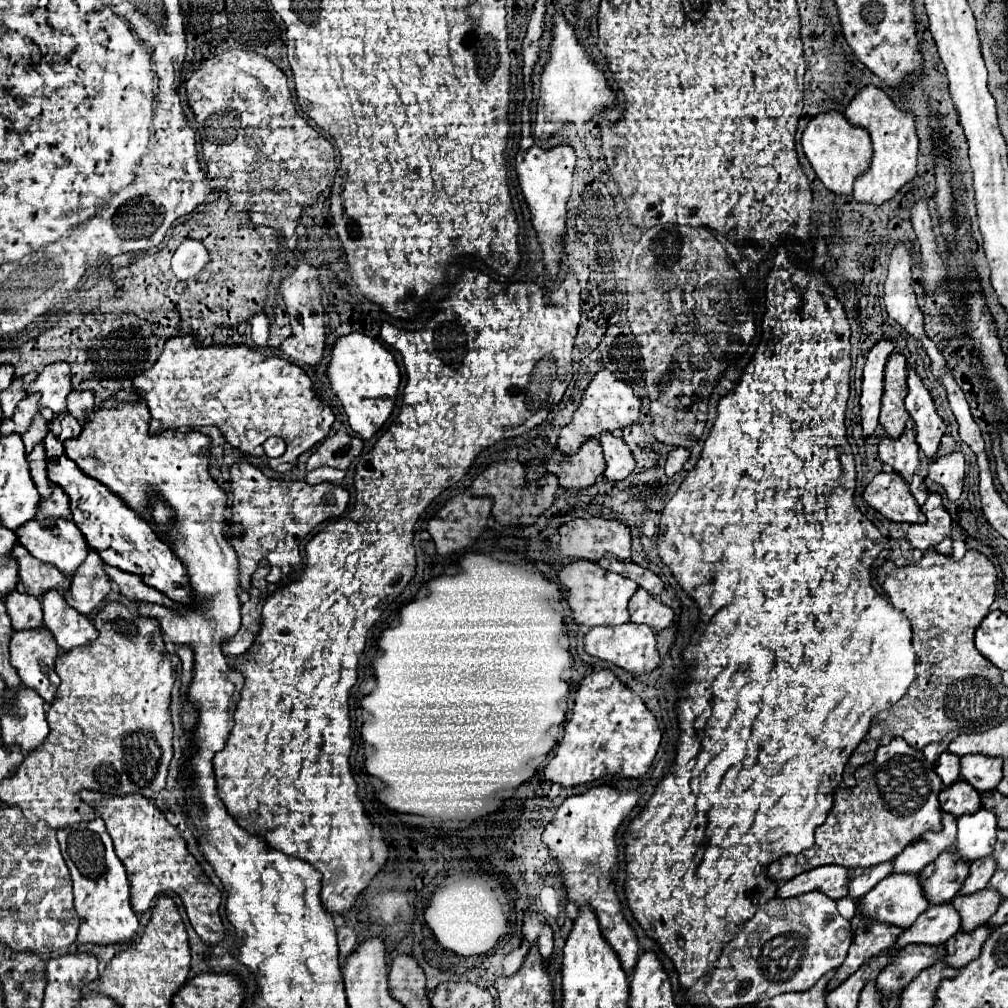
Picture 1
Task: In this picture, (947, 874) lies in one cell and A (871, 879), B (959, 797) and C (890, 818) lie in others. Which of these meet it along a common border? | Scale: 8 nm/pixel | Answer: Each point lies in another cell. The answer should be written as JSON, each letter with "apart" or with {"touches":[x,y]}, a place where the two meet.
{"A":"apart","B":"apart","C":"apart"}

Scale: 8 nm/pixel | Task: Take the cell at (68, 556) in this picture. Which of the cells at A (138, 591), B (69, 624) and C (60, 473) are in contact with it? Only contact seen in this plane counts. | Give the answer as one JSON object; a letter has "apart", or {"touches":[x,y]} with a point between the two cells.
{"A":"apart","B":"apart","C":{"touches":[80,532]}}

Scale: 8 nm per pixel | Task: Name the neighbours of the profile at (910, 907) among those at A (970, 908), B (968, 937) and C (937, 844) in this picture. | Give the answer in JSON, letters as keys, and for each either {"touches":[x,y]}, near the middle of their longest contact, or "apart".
{"A":"apart","B":"apart","C":{"touches":[906,872]}}

